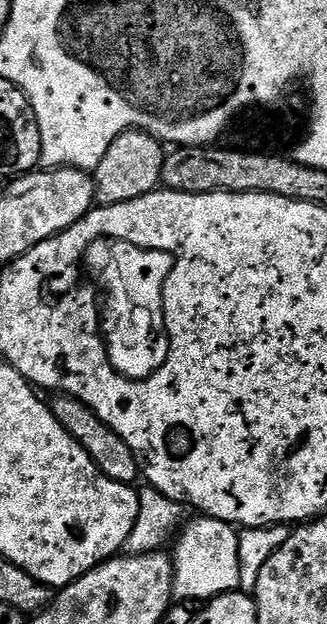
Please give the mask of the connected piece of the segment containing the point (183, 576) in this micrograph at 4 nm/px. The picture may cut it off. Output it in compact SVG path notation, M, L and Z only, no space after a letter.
M203 515L189 520L183 526L175 542L176 553L172 559L172 595L179 601L200 601L207 603L223 593L235 593L240 589L240 568L238 567L237 530L226 521Z

